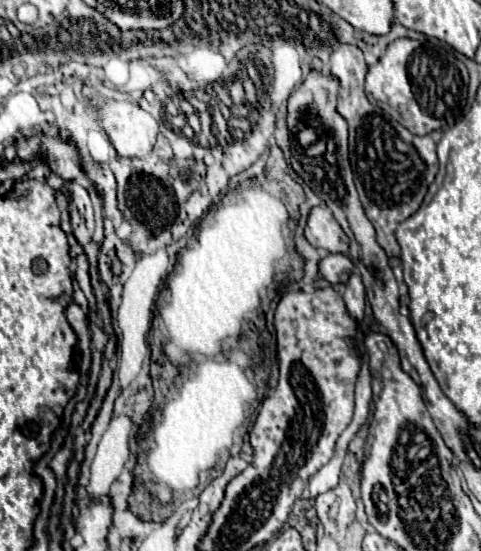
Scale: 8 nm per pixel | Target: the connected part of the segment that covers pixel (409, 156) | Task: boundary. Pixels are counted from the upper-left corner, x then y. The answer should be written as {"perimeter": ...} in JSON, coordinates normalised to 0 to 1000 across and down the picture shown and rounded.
{"perimeter":[[[707,82],[686,103],[686,129],[707,143],[703,205],[728,227],[728,296],[740,321],[748,365],[786,423],[790,448],[807,466],[827,466],[832,448],[823,441],[819,419],[832,401],[869,383],[890,336],[902,328],[902,318],[911,310],[906,260],[894,245],[857,245],[823,216],[761,180],[757,140],[765,122],[753,93],[740,82]]]}

